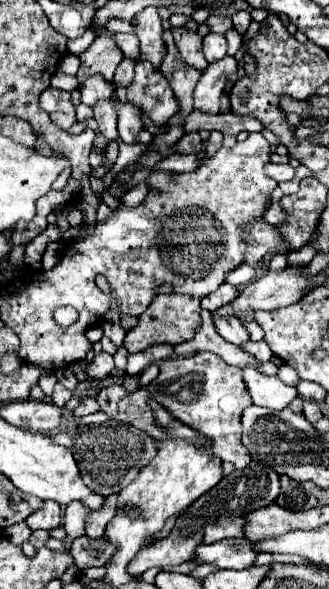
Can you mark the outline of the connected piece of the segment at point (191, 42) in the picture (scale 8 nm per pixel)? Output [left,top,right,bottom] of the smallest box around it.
[170,27,208,71]

